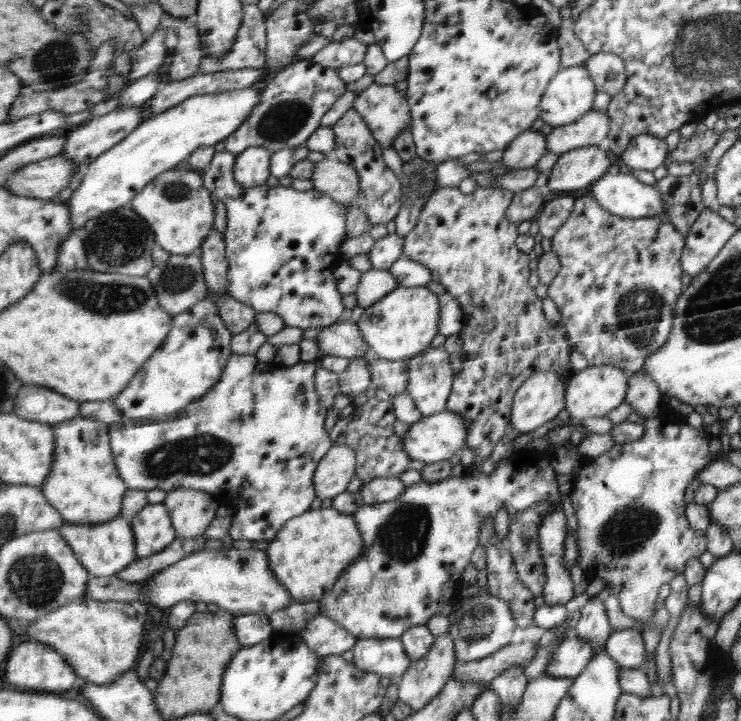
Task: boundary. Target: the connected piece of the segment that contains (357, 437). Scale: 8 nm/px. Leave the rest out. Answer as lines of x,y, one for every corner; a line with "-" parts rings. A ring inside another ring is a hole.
374,395
351,414
340,416
330,429
334,445
346,445
357,451
357,475
363,483
374,478
399,477
410,464
409,454
404,452
405,444
402,444
400,436
394,434
394,422
397,420
394,409
391,399
378,400

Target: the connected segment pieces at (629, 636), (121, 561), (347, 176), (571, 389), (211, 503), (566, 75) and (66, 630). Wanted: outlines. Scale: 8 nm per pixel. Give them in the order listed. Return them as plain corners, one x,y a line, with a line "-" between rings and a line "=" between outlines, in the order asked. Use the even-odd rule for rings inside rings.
614,629
606,640
605,651
623,668
640,669
644,664
644,641
634,629
=
116,517
101,525
65,523
58,530
73,547
74,554
77,554
86,570
89,570
90,574
94,574
95,577
118,576
122,570
138,559
136,535
133,533
133,525
128,517
=
331,156
314,164
310,180
314,189
328,193
342,204
353,205
361,193
361,177
357,170
=
600,365
588,367
575,372
568,379
565,394
565,409
575,420
582,420
589,416
605,416
614,408
618,408
629,392
629,375
621,367
614,365
=
190,488
166,491
166,499
162,504
172,515
177,538
186,540
202,537
210,522
217,518
220,505
208,492
=
562,67
541,98
542,120
554,127
569,125
593,108
597,85
586,67
=
88,597
69,602
61,609
37,621
28,622
29,640
53,646
80,678
94,684
110,684
122,672
130,670
140,652
144,640
144,628
148,620
148,605
140,600
97,601

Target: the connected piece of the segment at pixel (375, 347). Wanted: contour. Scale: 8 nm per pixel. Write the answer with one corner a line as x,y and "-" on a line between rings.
398,286
356,320
369,344
370,354
388,360
408,360
432,343
440,324
440,297
423,286

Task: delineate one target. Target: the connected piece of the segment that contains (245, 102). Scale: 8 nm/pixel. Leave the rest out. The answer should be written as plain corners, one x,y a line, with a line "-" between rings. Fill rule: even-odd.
264,80
240,90
196,95
159,115
146,117
126,138
84,169
79,188
66,201
72,212
74,232
80,234
90,220
129,204
159,174
188,161
197,149
214,147
220,140
229,138
248,120
254,106
264,100
263,89

